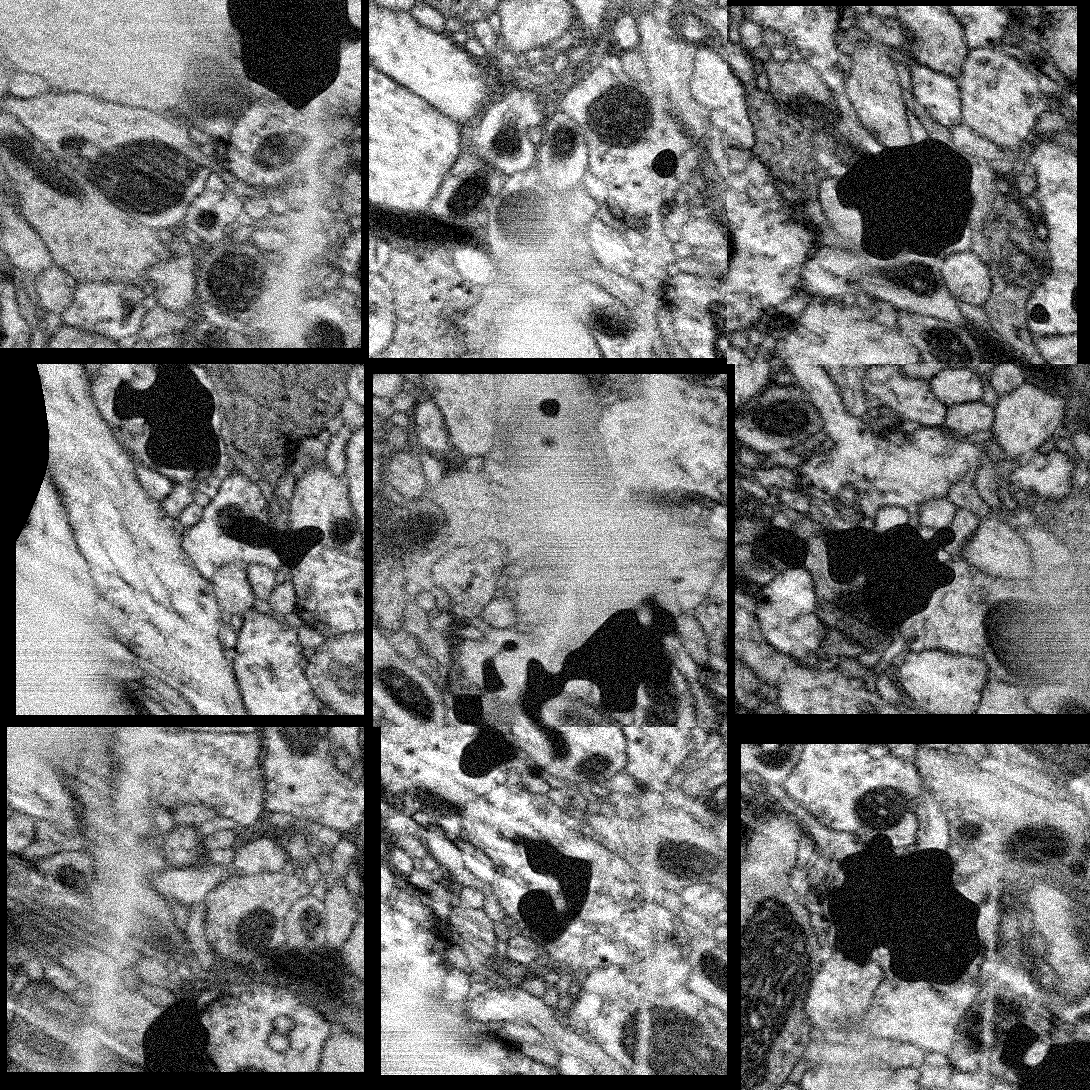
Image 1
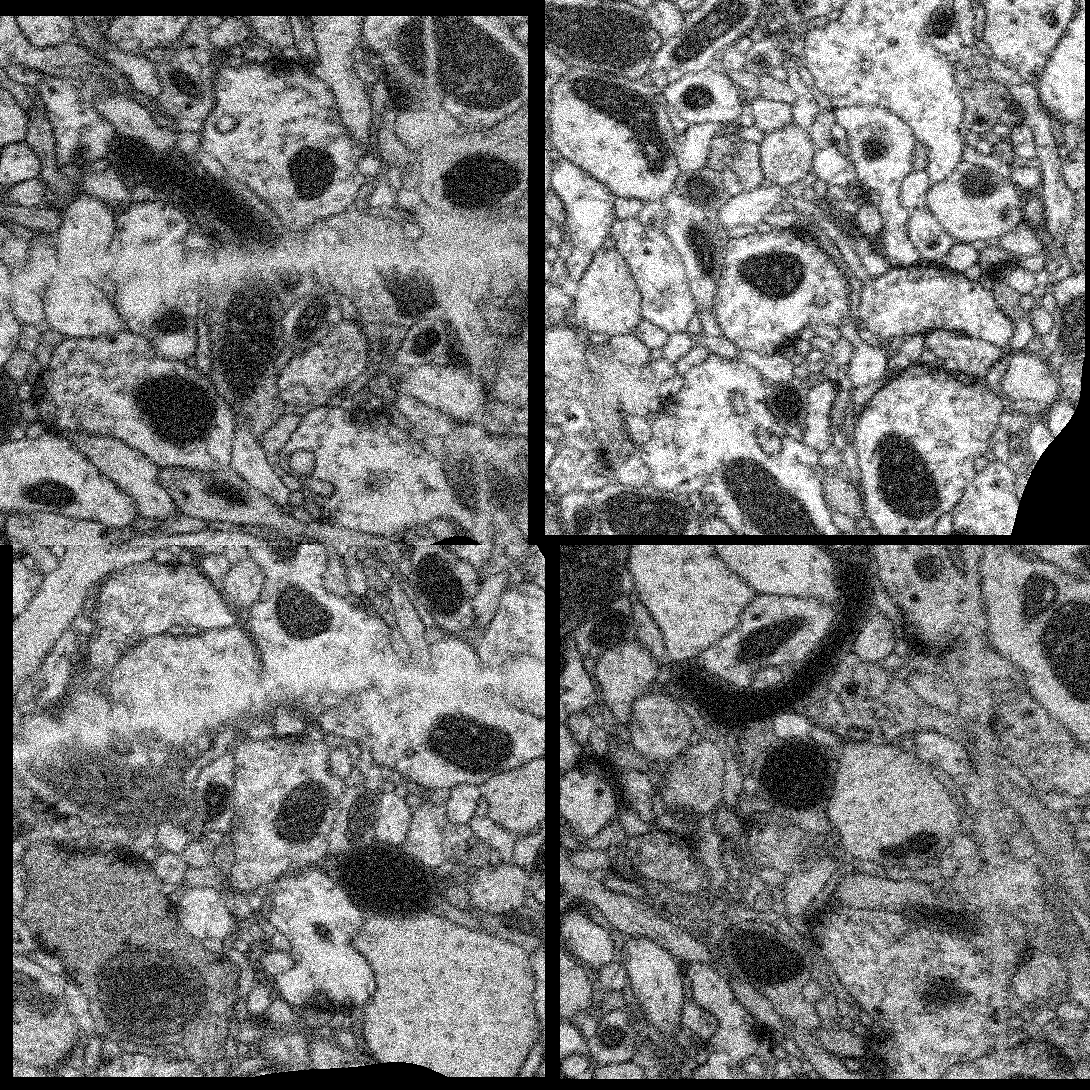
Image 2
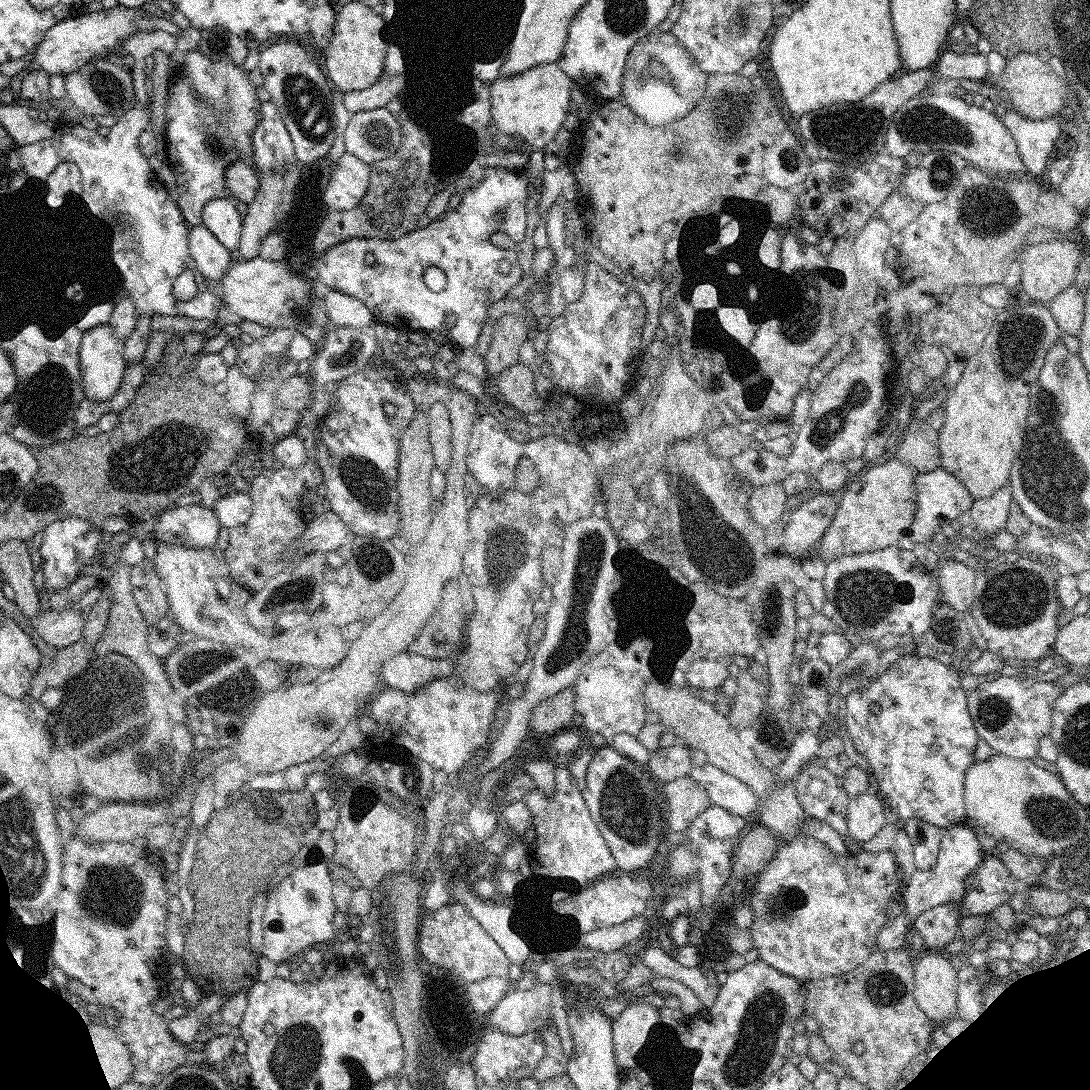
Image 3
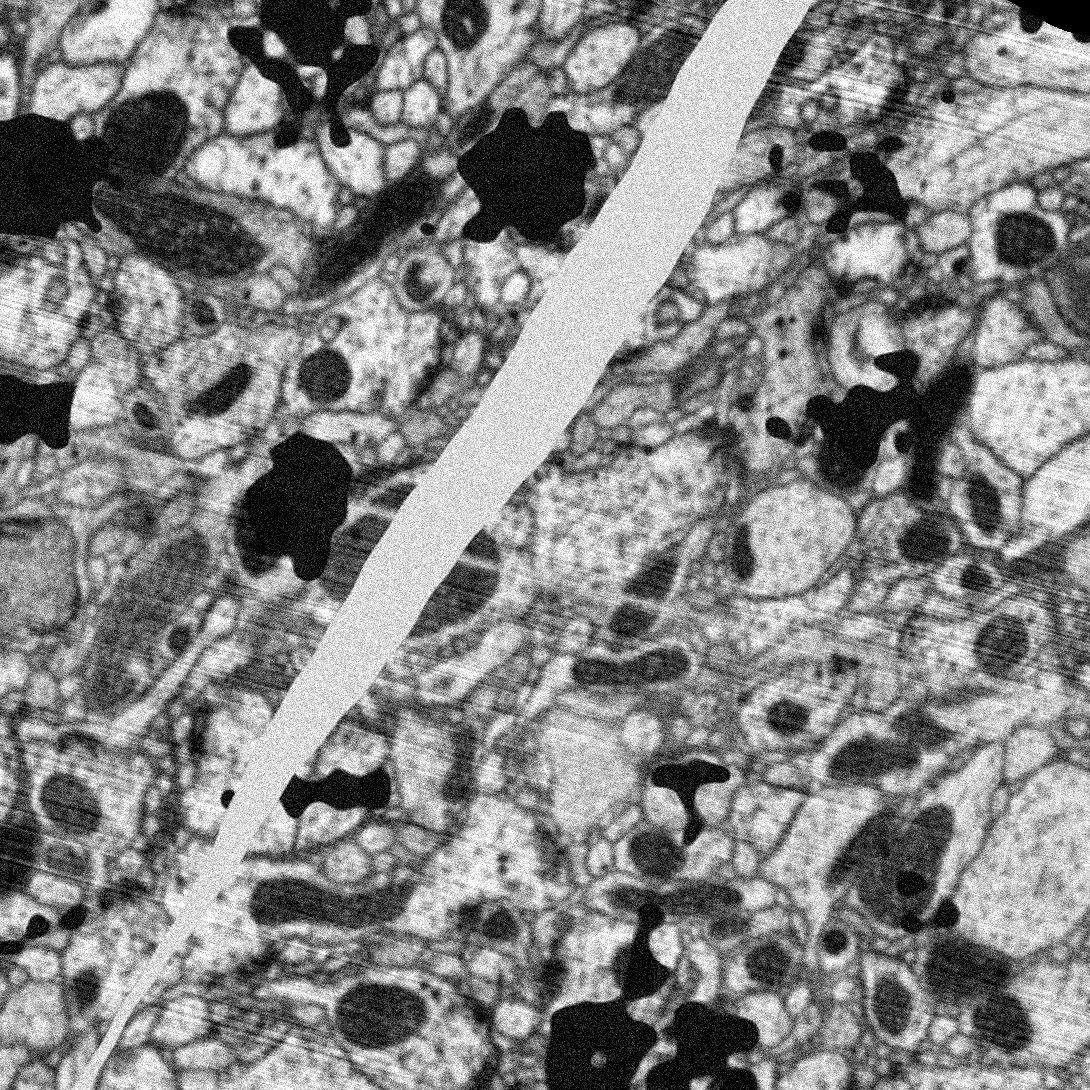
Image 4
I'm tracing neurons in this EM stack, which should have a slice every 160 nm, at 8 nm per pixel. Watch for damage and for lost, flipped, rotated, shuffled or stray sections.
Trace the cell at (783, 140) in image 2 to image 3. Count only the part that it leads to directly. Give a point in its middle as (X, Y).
(1081, 641)

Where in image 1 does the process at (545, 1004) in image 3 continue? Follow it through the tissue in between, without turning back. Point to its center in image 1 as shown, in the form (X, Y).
(343, 912)

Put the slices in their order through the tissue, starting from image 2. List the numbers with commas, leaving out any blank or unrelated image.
2, 4, 1, 3

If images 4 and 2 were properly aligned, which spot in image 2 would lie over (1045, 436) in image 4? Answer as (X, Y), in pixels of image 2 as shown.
(719, 579)

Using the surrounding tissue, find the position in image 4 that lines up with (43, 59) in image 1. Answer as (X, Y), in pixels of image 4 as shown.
(1023, 813)

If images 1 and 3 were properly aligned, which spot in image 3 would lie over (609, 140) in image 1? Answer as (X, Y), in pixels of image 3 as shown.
(951, 214)

